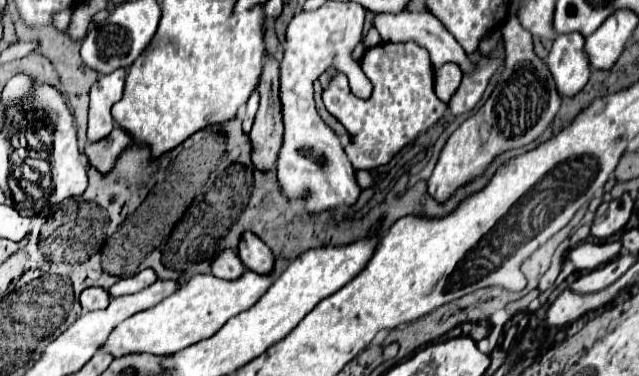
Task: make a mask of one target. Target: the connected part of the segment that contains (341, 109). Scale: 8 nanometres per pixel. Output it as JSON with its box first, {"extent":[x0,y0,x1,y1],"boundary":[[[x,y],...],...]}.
{"extent":[323,42,441,170],"boundary":[[[383,42],[381,46],[367,48],[361,62],[361,70],[373,84],[373,94],[367,100],[359,100],[351,94],[345,74],[337,72],[329,86],[323,90],[323,104],[331,116],[335,116],[349,132],[351,144],[345,146],[345,154],[355,170],[375,170],[415,138],[437,124],[441,118],[441,100],[435,100],[433,78],[435,70],[429,60],[429,52],[417,42]]]}

